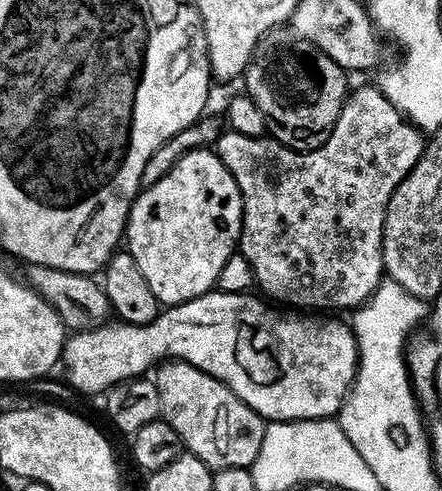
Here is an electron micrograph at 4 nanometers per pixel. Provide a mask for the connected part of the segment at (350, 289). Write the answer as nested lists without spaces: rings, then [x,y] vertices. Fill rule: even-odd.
[[[377,85],[361,87],[358,91],[350,90],[348,92],[343,109],[339,113],[339,121],[335,121],[335,129],[329,134],[327,141],[313,151],[293,151],[290,147],[284,147],[282,143],[278,143],[272,137],[259,135],[247,137],[238,131],[222,130],[220,135],[217,136],[215,150],[219,161],[223,161],[223,165],[231,173],[231,177],[235,177],[235,185],[239,185],[241,204],[243,205],[239,254],[245,258],[247,265],[251,265],[253,282],[258,288],[261,286],[262,293],[260,292],[260,294],[262,296],[270,295],[270,297],[265,297],[272,300],[274,304],[284,305],[289,309],[320,309],[325,313],[345,313],[341,311],[347,310],[346,312],[348,312],[350,309],[356,309],[362,303],[368,301],[383,278],[381,242],[385,232],[383,221],[387,213],[387,205],[393,200],[395,189],[408,177],[411,169],[424,153],[426,142],[426,136],[414,127],[406,116],[401,114],[401,110],[381,92],[380,86]]]

